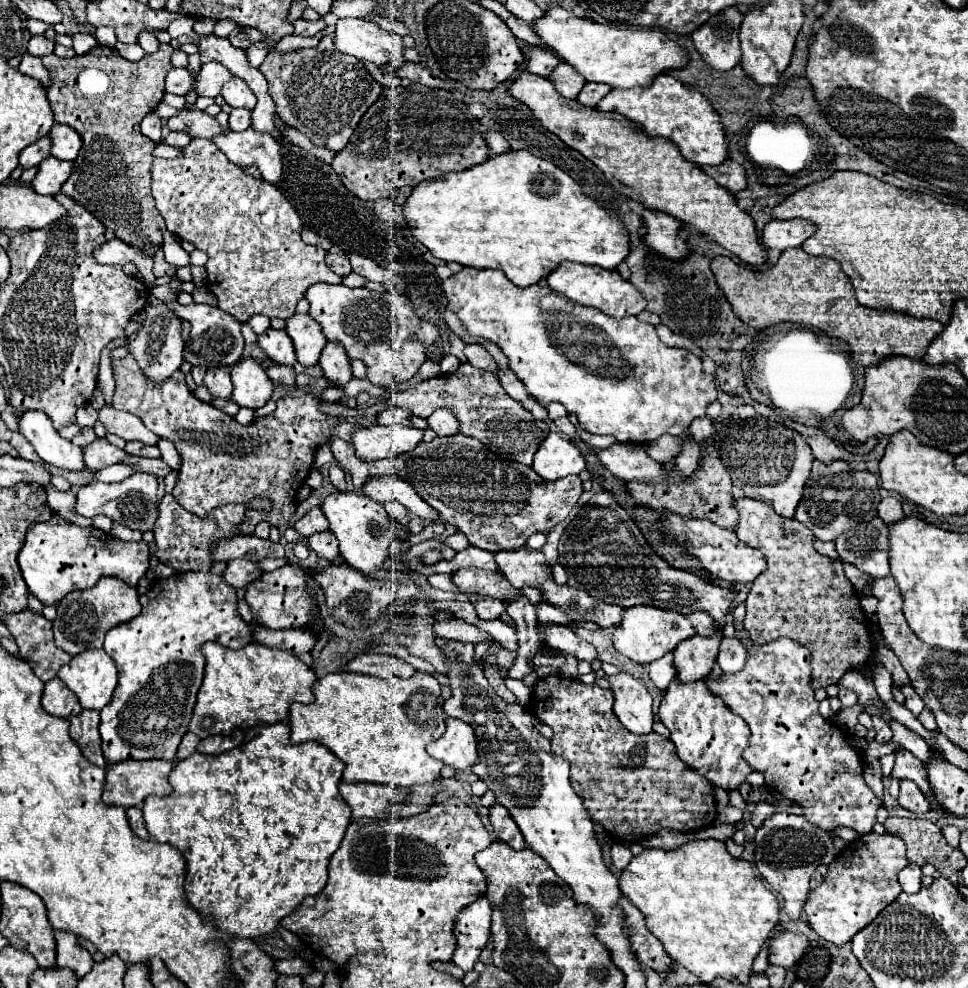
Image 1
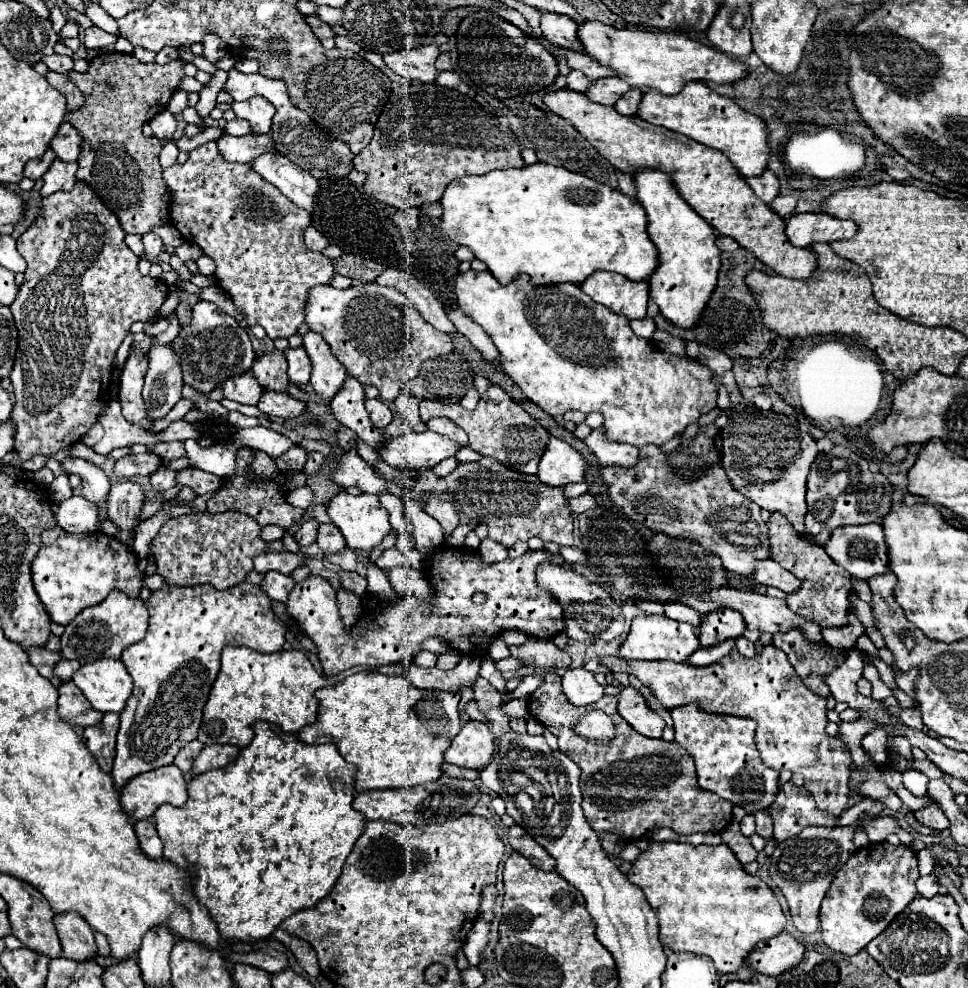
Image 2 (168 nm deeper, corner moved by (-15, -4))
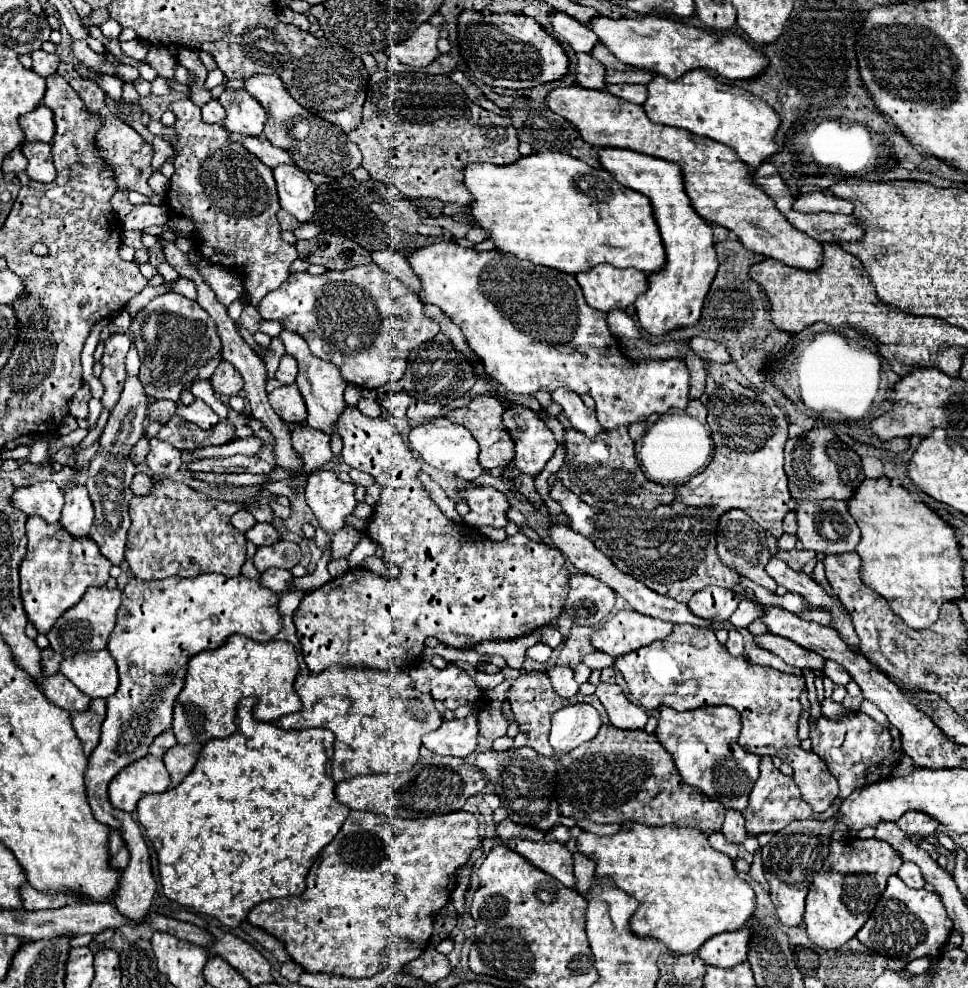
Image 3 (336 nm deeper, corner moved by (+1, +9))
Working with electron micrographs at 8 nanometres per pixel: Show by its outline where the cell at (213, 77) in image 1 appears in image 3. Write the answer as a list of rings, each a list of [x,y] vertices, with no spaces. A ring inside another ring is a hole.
[[[254,74],[252,78],[244,80],[244,90],[250,92],[266,110],[268,120],[264,124],[264,136],[278,148],[288,150],[292,154],[292,160],[298,168],[308,172],[318,172],[324,176],[338,178],[342,174],[350,174],[354,168],[360,166],[362,156],[354,142],[346,138],[346,132],[328,120],[322,120],[308,110],[304,110],[298,102],[292,100],[292,96],[286,92],[280,78],[274,74]]]

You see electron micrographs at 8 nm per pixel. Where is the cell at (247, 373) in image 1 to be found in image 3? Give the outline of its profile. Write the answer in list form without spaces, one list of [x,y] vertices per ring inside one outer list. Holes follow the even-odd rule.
[[[296,384],[274,388],[270,394],[270,406],[284,422],[304,422],[306,420],[306,406],[302,394]]]

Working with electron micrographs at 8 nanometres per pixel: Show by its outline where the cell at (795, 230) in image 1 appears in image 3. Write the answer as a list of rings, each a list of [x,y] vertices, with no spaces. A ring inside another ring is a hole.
[[[812,192],[812,194],[800,194],[794,200],[794,210],[806,212],[806,214],[818,214],[818,212],[840,212],[840,214],[852,214],[854,206],[848,200],[836,198],[828,192]]]

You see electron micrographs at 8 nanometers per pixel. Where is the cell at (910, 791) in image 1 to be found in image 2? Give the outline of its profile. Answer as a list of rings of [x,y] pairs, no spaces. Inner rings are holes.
[[[924,807],[924,811],[916,811],[914,815],[922,825],[936,829],[936,831],[944,831],[950,827],[948,817],[940,811],[940,807]]]

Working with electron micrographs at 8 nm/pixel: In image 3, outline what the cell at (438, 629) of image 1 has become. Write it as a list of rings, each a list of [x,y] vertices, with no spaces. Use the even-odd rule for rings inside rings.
[[[538,642],[538,644],[534,644],[534,646],[528,648],[528,658],[536,660],[536,662],[548,662],[550,656],[552,656],[552,648],[548,644]]]

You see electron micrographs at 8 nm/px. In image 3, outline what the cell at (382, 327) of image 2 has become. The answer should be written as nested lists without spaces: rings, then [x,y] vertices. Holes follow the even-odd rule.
[[[376,264],[356,266],[342,272],[328,270],[320,276],[296,272],[276,290],[272,290],[272,294],[266,294],[266,298],[258,306],[258,312],[264,320],[278,320],[286,330],[298,332],[308,342],[310,352],[314,356],[330,360],[340,368],[342,378],[346,382],[376,390],[400,380],[406,370],[410,350],[414,350],[422,342],[432,340],[440,332],[438,322],[424,314],[422,302],[412,292],[412,288],[404,286],[400,280],[396,280],[392,274],[388,274]]]

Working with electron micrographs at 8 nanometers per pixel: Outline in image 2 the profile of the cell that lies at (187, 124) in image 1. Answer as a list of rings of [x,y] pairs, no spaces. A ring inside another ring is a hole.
[[[222,135],[218,139],[218,149],[228,161],[238,161],[238,163],[250,163],[256,157],[276,151],[272,137],[268,135],[242,135],[242,137],[232,137],[232,135]]]

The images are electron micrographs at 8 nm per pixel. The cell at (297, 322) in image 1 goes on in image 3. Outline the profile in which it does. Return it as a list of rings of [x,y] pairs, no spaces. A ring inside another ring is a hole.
[[[282,330],[280,338],[286,346],[286,354],[294,356],[298,362],[298,376],[296,376],[296,386],[300,388],[306,408],[308,408],[308,418],[306,424],[310,428],[322,430],[326,434],[332,434],[332,426],[338,420],[338,414],[344,410],[344,388],[348,386],[348,382],[344,382],[344,378],[340,378],[340,368],[332,366],[332,362],[324,362],[322,358],[312,356],[312,352],[308,350],[308,344],[304,342],[304,338],[300,338],[300,334],[292,334],[290,330]]]

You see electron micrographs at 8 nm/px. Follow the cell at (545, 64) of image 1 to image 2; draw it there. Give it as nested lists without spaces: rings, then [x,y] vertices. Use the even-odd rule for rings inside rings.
[[[572,71],[566,79],[568,79],[568,89],[572,89],[572,91],[580,91],[580,93],[588,91],[588,87],[594,83],[594,81],[588,79],[582,71]]]

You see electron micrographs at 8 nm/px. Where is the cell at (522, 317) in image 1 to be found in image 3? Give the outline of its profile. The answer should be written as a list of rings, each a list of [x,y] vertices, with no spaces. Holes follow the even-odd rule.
[[[438,242],[438,244],[430,244],[426,248],[420,248],[408,258],[408,262],[410,262],[412,270],[422,280],[422,294],[420,294],[422,302],[442,308],[452,318],[452,322],[462,330],[462,334],[466,338],[466,344],[484,362],[484,368],[486,368],[488,376],[492,376],[496,382],[500,382],[508,392],[514,392],[514,394],[536,394],[540,388],[544,388],[548,392],[554,392],[554,388],[562,388],[564,386],[564,388],[568,388],[568,390],[572,390],[576,394],[590,394],[594,398],[594,402],[596,402],[598,422],[604,426],[604,430],[614,430],[616,426],[630,426],[630,424],[640,422],[640,420],[644,420],[644,418],[648,418],[652,414],[664,414],[670,408],[686,408],[686,404],[690,400],[688,398],[688,394],[690,394],[690,370],[688,370],[686,362],[678,360],[678,358],[670,358],[670,360],[632,360],[632,358],[624,356],[622,350],[620,350],[618,338],[614,338],[614,334],[610,332],[610,326],[606,322],[606,312],[592,310],[584,302],[584,294],[580,290],[580,284],[576,282],[576,278],[572,274],[564,274],[564,272],[552,270],[552,268],[546,268],[546,266],[536,266],[536,264],[532,264],[528,260],[520,260],[520,258],[510,256],[510,254],[500,254],[496,250],[476,252],[472,248],[462,248],[456,242]]]

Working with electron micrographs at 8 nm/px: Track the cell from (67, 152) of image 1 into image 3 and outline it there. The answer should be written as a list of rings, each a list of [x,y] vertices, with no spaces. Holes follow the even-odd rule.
[[[40,104],[36,110],[20,118],[20,128],[24,130],[24,136],[28,142],[50,142],[52,134],[56,134],[52,110]]]

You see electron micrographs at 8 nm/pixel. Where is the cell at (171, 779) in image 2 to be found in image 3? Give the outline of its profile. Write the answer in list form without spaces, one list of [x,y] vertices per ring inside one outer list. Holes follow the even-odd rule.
[[[152,754],[132,762],[130,766],[126,766],[124,770],[120,770],[112,782],[110,782],[110,788],[108,788],[108,796],[110,796],[110,804],[118,810],[124,810],[124,812],[134,812],[136,810],[136,802],[144,796],[144,794],[150,794],[150,792],[166,792],[170,786],[170,774],[164,766],[164,762],[160,758],[152,758]]]

